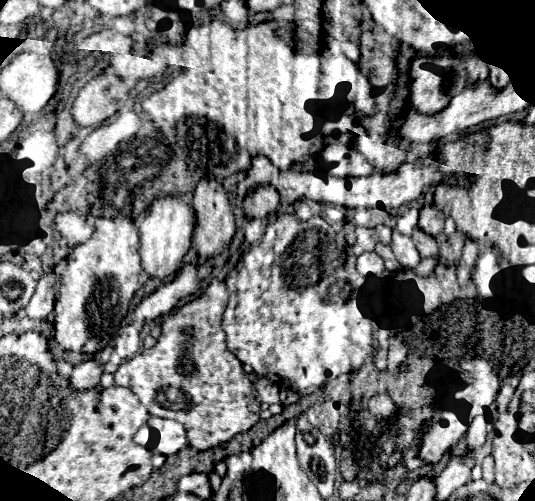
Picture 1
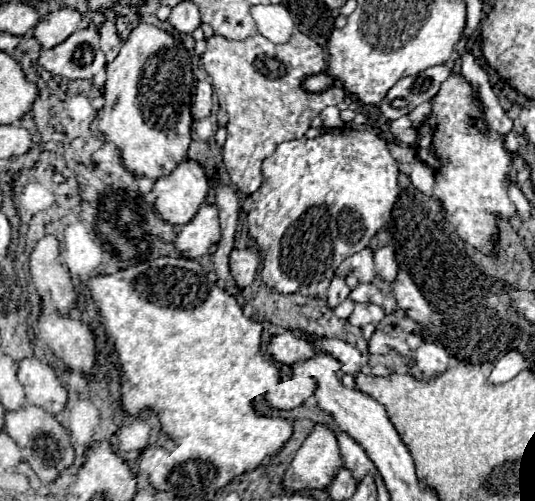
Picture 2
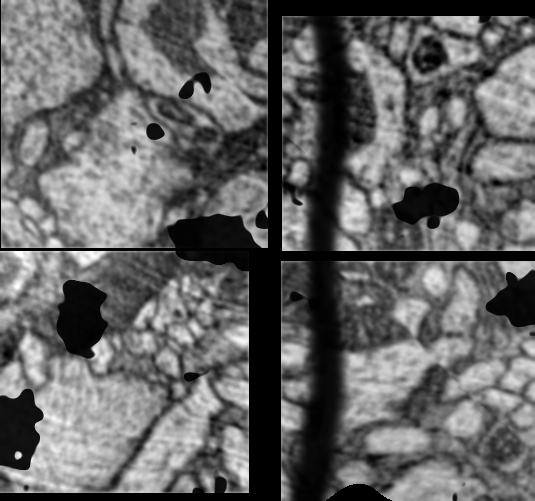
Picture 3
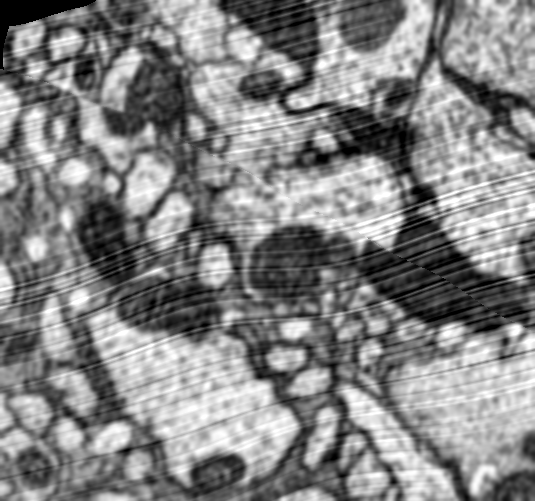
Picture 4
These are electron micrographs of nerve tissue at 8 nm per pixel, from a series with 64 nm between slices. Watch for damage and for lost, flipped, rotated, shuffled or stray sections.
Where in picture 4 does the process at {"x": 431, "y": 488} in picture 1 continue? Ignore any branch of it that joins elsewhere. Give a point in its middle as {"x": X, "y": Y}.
{"x": 526, "y": 124}

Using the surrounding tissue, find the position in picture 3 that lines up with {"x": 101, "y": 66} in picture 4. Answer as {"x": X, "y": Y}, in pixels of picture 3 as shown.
{"x": 402, "y": 47}

